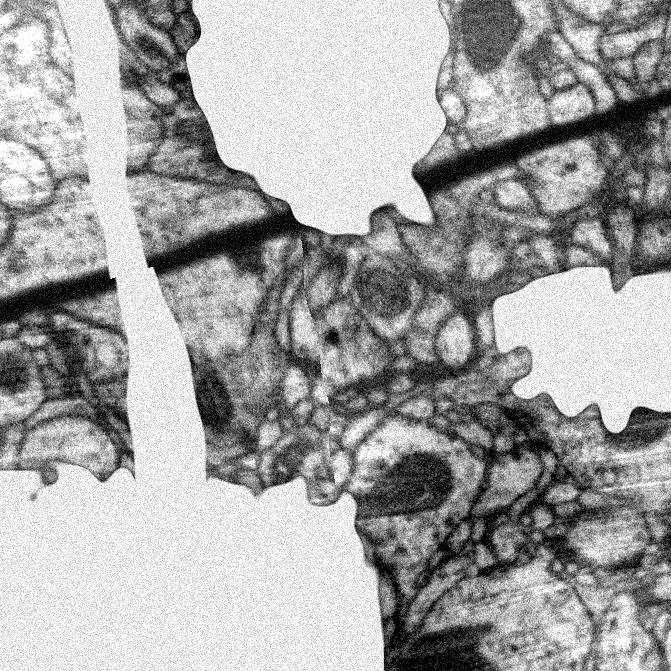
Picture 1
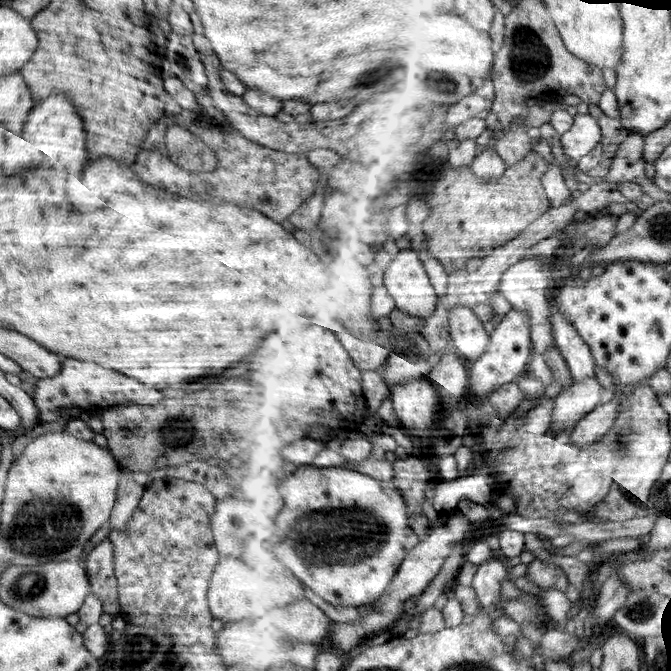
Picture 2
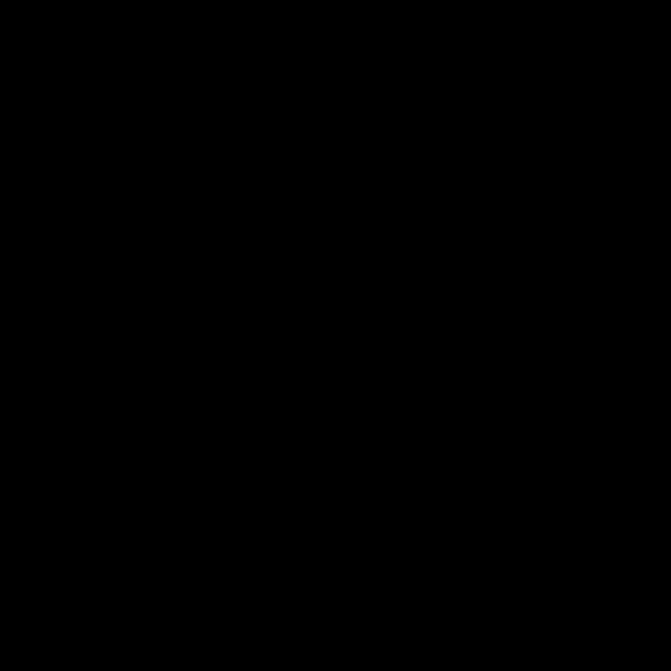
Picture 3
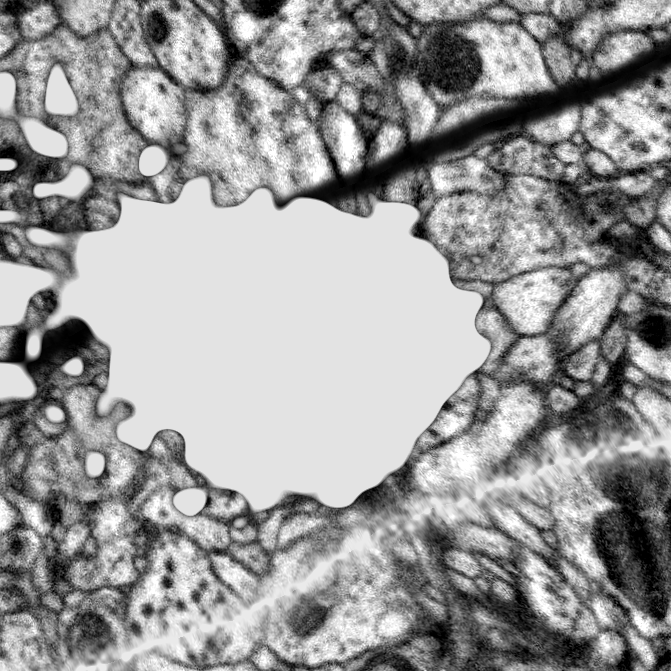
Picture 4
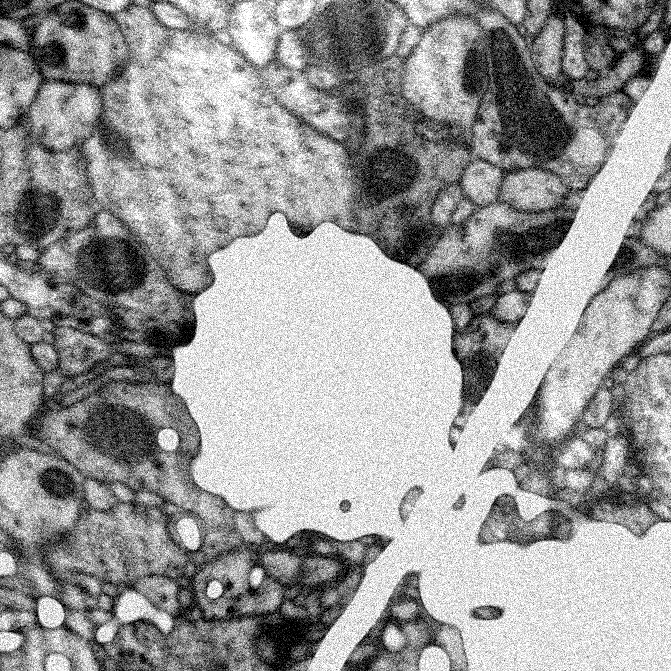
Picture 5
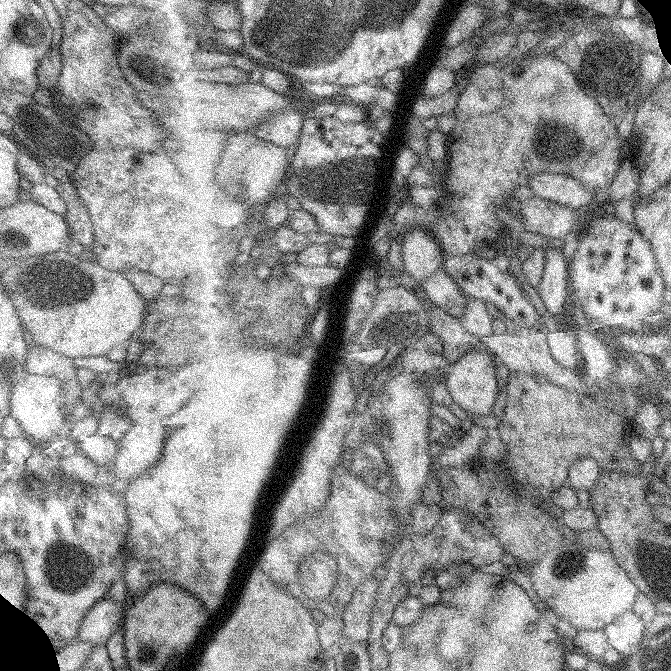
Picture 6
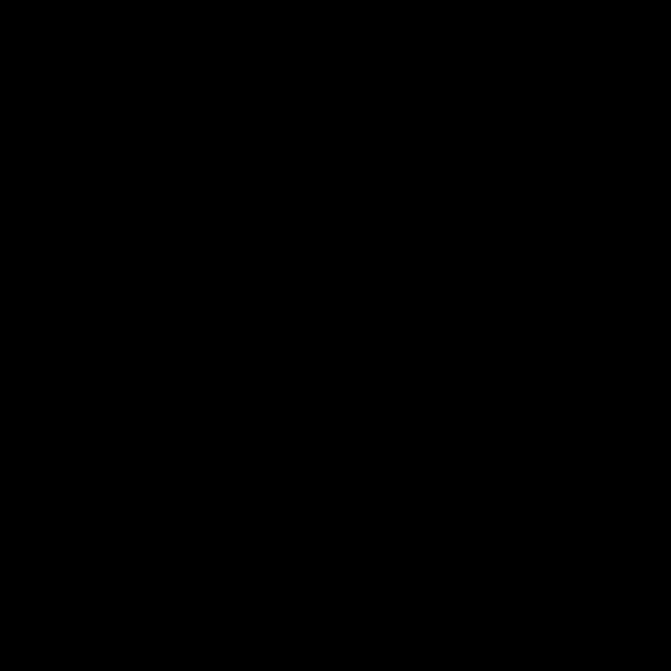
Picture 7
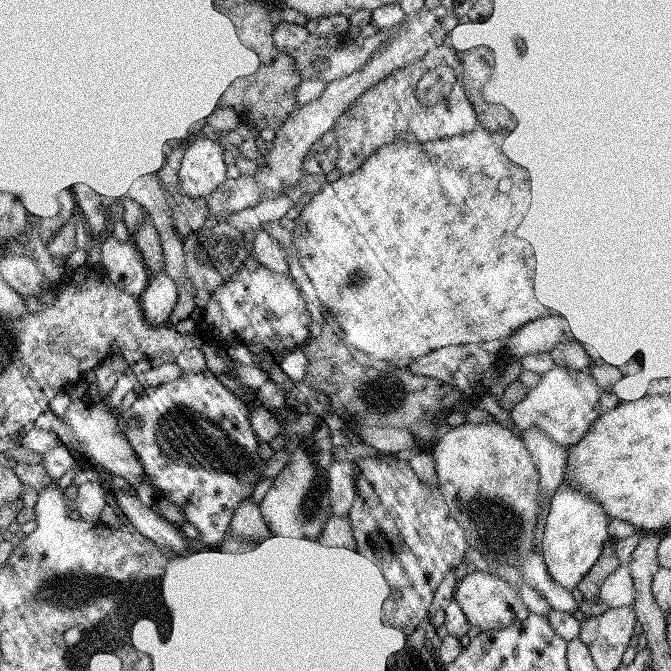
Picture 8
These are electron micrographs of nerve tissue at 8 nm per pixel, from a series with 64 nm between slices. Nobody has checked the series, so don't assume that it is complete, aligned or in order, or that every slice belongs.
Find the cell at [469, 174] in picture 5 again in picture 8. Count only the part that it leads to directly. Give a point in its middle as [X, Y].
[342, 483]

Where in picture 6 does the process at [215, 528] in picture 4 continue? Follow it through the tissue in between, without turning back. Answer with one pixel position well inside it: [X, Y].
[563, 349]

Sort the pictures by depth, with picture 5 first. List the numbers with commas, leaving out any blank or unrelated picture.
5, 1, 8, 6, 2, 4

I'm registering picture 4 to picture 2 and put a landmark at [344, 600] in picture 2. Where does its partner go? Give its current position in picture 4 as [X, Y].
[477, 401]

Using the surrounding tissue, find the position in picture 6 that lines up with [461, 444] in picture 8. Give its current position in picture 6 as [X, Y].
[123, 323]

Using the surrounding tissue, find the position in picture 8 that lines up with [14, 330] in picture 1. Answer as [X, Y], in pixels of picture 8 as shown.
[552, 359]

